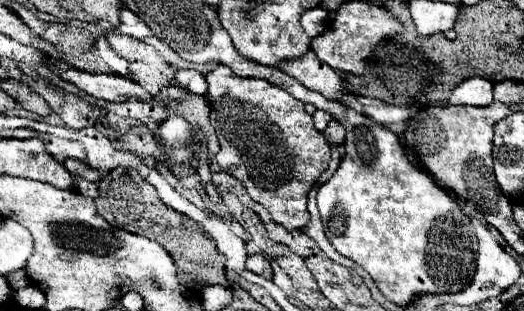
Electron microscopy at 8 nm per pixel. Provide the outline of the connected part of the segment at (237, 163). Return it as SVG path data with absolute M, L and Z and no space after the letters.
M217 65L213 71L205 75L209 83L209 107L211 107L211 125L217 131L219 139L219 153L215 161L227 173L243 183L247 193L253 201L261 203L269 213L271 219L285 229L303 229L309 223L307 211L307 193L319 179L319 175L327 169L331 145L327 143L325 135L313 127L311 115L303 109L295 97L291 97L281 87L267 83L265 79L253 77L237 77L227 65Z

